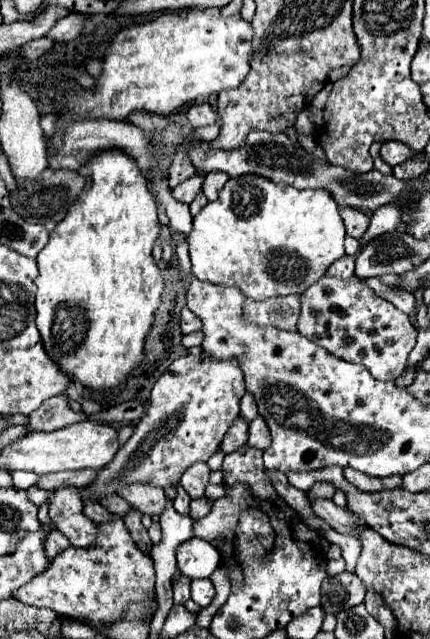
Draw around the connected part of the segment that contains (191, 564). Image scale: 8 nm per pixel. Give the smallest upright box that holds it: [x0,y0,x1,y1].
[177,538,219,578]

